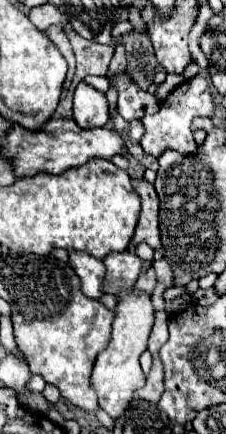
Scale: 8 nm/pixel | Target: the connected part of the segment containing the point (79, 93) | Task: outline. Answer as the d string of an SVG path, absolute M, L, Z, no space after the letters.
M79 83L75 89L75 109L73 109L75 121L85 127L103 127L109 121L109 103L107 97L93 89L87 83Z

